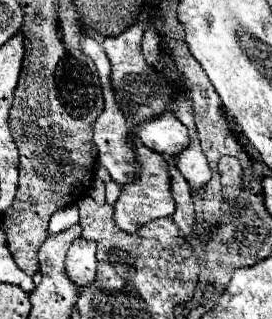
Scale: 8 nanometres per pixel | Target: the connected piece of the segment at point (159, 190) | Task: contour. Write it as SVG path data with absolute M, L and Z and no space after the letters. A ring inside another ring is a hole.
M133 137L133 147L137 149L137 161L141 161L141 177L139 177L139 181L135 181L133 185L127 185L127 189L123 189L115 203L117 227L127 233L135 233L145 223L159 219L159 217L169 217L175 211L175 201L169 191L171 179L169 179L169 169L167 169L165 157L159 153L153 153L151 149L145 149L145 145L141 145L141 141L137 141L137 137Z

